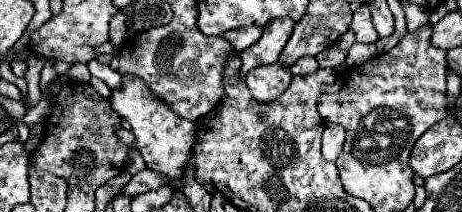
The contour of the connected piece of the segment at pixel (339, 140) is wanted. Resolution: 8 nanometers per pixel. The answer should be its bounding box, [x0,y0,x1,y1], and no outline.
[322,123,346,161]

